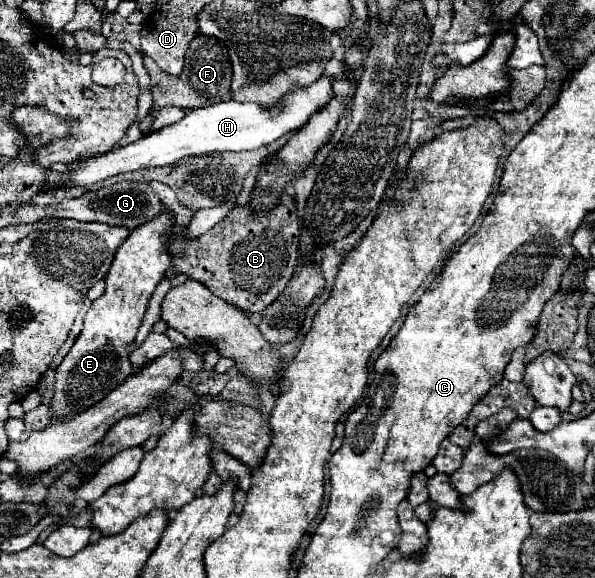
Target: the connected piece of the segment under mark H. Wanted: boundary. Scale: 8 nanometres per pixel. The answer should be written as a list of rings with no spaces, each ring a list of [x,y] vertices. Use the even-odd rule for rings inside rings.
[[[322,75],[318,81],[312,85],[304,87],[294,87],[290,95],[284,95],[280,105],[274,105],[272,109],[264,109],[262,105],[256,103],[238,103],[238,101],[226,101],[226,103],[216,103],[210,107],[194,109],[190,111],[182,121],[176,125],[164,127],[152,135],[146,135],[138,139],[136,143],[130,143],[126,147],[120,147],[116,151],[100,153],[94,157],[88,157],[86,161],[80,161],[72,171],[68,171],[68,179],[72,185],[90,185],[96,181],[104,181],[112,175],[118,173],[128,173],[128,171],[140,171],[148,167],[160,167],[160,165],[170,165],[176,159],[188,157],[188,155],[204,155],[204,153],[214,153],[214,151],[250,151],[264,147],[282,135],[298,131],[314,113],[318,113],[322,107],[330,103],[334,97],[332,93],[332,79]]]

